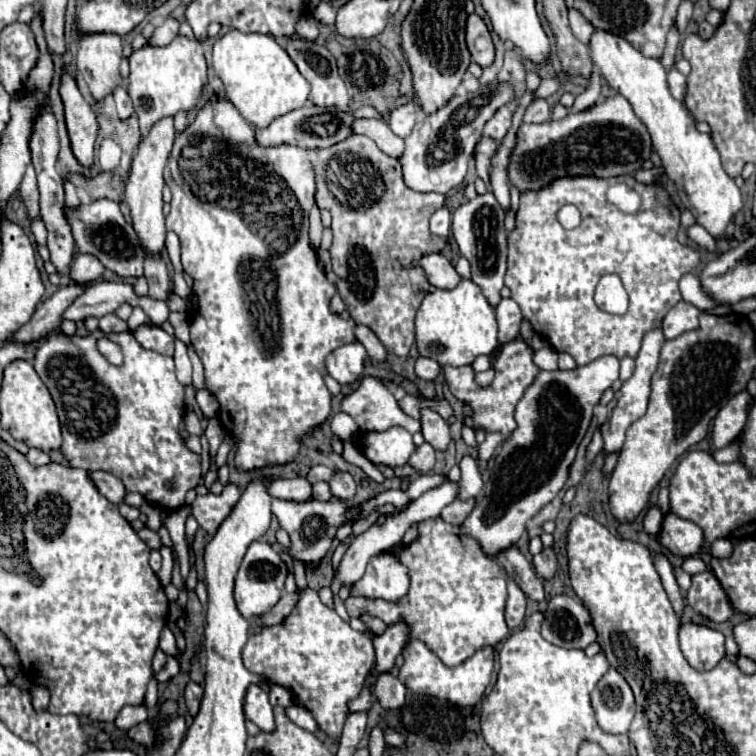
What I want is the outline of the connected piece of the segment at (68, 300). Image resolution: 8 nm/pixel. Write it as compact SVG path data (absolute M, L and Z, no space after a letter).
M65 285L59 287L49 299L45 299L37 311L33 313L33 317L29 319L27 325L23 325L17 333L15 333L15 341L29 341L29 337L41 337L41 333L51 333L57 331L59 327L59 319L63 315L63 311L85 291L87 287L81 285Z

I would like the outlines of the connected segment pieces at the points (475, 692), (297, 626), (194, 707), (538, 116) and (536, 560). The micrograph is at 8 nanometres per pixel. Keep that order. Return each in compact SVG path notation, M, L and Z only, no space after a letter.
M411 639L403 649L403 657L405 657L405 663L399 671L399 679L407 689L411 689L413 693L423 693L423 695L431 695L431 697L437 697L437 699L445 699L445 701L459 705L459 707L473 707L481 701L481 697L483 697L483 693L485 693L485 689L491 681L495 649L493 647L477 649L461 665L447 667L423 641Z
M307 589L291 615L287 615L281 623L265 627L259 617L255 617L255 623L261 625L261 633L255 633L249 637L245 649L243 649L243 663L245 667L263 677L269 685L283 685L287 691L295 695L295 705L307 709L313 719L317 721L317 727L335 743L339 743L345 719L349 715L349 701L353 701L361 687L363 681L375 661L375 651L373 651L373 641L365 637L361 631L355 631L345 623L333 607L327 607L321 603L317 591Z
M189 681L187 687L185 687L185 701L187 701L187 707L189 707L191 715L195 715L199 711L201 699L203 699L203 687L195 681Z
M537 99L533 101L523 115L523 123L545 123L551 119L551 109L547 105L545 99Z
M543 549L539 555L535 555L533 557L533 565L535 565L539 577L553 579L553 575L557 571L557 559L555 559L553 549Z

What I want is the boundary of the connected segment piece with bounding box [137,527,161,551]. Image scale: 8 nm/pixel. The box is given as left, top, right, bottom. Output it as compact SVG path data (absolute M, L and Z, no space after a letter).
M143 527L141 531L137 531L137 535L139 535L139 539L149 547L149 549L161 549L161 539L159 539L159 535L157 533L153 533L151 529L147 529L147 527Z

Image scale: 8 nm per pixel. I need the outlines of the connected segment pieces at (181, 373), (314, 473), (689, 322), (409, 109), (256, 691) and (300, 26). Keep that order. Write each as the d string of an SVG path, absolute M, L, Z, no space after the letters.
M175 341L175 367L177 367L177 381L181 385L193 385L191 381L191 361L187 355L187 347L183 341Z
M313 467L311 473L309 473L309 481L311 481L311 483L329 481L331 475L333 475L333 469L329 469L329 467Z
M679 301L667 315L665 315L665 337L667 339L675 339L687 331L695 331L699 327L699 315L701 311L687 303L687 301Z
M413 101L407 105L401 105L399 109L393 109L389 115L389 127L395 135L407 137L415 125L415 111L413 111Z
M251 685L245 695L245 715L249 721L253 721L263 733L275 731L275 719L273 719L273 707L269 703L267 691L261 685Z
M311 15L303 17L303 19L297 23L297 35L299 35L301 39L307 39L307 41L315 41L315 39L317 39L317 35L319 35L319 29L317 29L317 21L315 21Z

